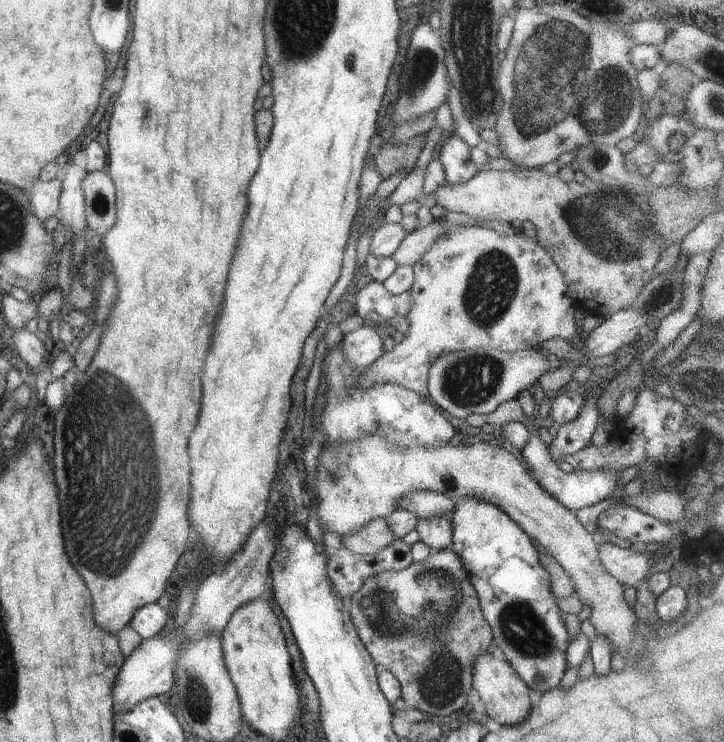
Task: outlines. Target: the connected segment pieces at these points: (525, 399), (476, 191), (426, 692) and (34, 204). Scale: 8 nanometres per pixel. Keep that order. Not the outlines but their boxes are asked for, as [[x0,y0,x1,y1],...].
[[516,382,622,513],[432,169,665,317],[346,549,492,716],[27,179,62,223]]

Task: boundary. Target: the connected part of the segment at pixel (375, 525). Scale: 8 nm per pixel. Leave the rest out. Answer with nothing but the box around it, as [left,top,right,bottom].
[341,518,398,555]

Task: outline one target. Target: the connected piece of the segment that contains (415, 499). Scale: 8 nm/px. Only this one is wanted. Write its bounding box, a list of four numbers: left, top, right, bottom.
[398,491,454,519]

